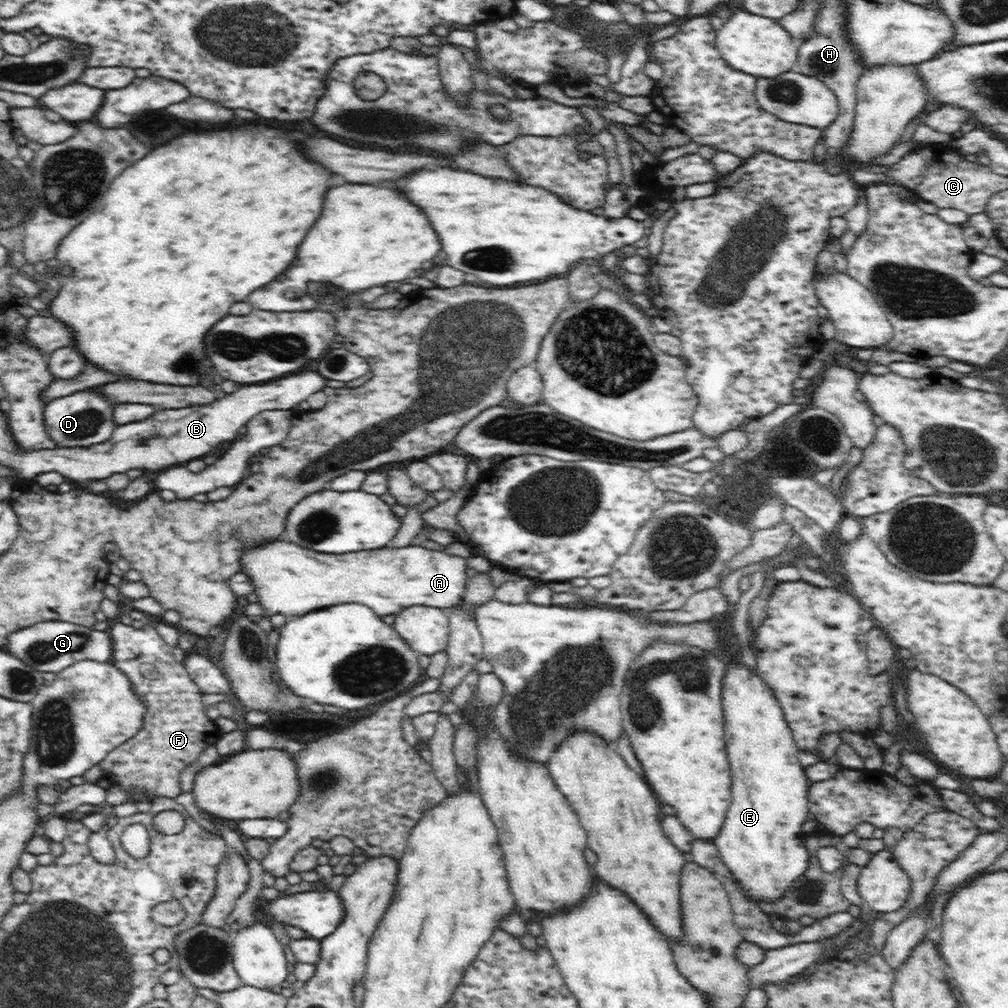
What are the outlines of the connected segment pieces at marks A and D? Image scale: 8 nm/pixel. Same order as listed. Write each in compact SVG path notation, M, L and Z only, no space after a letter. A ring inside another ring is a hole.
M285 538L270 539L269 543L257 544L254 548L245 548L241 556L241 573L246 576L252 594L262 608L262 616L274 614L284 616L302 616L306 612L334 606L334 604L358 603L371 608L378 616L398 614L401 610L413 606L430 606L447 611L465 594L464 558L447 556L442 551L427 550L422 546L404 546L404 548L376 548L373 551L350 552L344 555L326 555L311 551L298 544L287 542Z
M93 388L55 398L45 404L45 432L48 432L49 439L53 440L58 448L86 448L101 443L113 434L113 428L117 426L113 422L114 407L116 403L106 400Z

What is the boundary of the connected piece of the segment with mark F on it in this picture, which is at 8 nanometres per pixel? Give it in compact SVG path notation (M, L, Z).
M115 623L109 630L113 655L110 663L125 673L125 677L132 684L132 691L145 704L145 716L141 720L141 727L120 747L110 751L101 760L98 768L103 770L104 776L113 778L113 784L126 794L144 794L149 800L166 797L175 798L180 794L180 774L188 766L192 766L206 748L214 746L223 734L214 722L208 718L202 703L202 691L187 673L183 662L172 654L173 647L154 630L150 624L143 629L134 629L130 625Z

